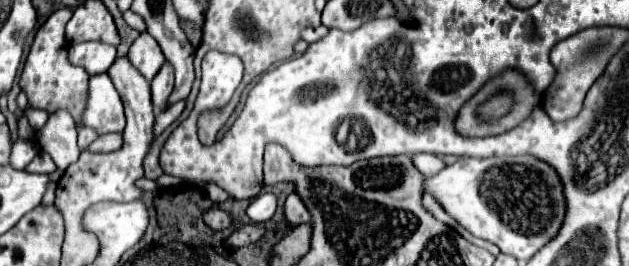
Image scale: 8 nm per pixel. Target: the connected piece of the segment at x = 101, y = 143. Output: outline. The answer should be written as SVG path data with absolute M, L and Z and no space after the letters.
M108 133L108 135L100 135L88 149L96 153L110 153L110 151L118 151L122 143L124 143L122 133Z

